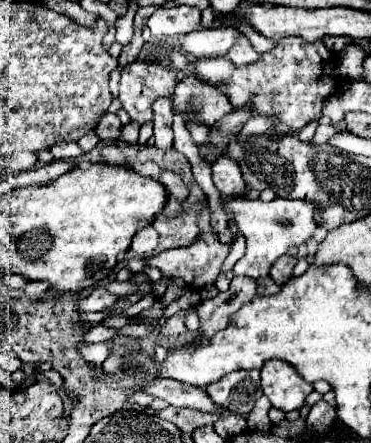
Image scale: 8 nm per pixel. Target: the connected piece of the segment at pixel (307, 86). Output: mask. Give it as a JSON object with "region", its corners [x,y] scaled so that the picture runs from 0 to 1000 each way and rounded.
{"region":[[[771,84],[749,93],[733,115],[701,124],[695,142],[652,156],[631,151],[615,129],[528,133],[523,165],[555,187],[577,187],[577,196],[615,214],[625,246],[668,242],[679,260],[749,264],[749,278],[733,287],[733,296],[722,296],[739,318],[760,318],[771,305],[803,300],[836,273],[863,273],[879,223],[911,205],[916,183],[879,102],[868,93],[825,97],[809,84]]]}

